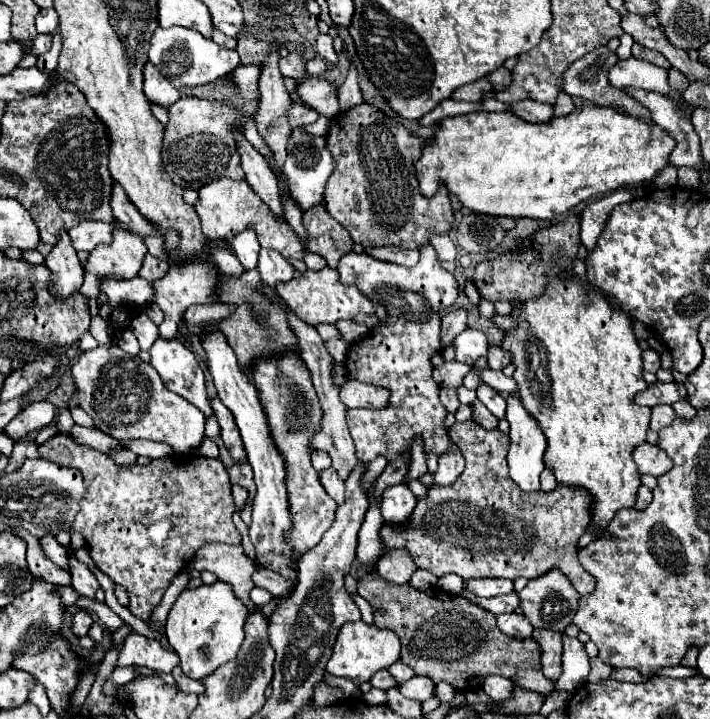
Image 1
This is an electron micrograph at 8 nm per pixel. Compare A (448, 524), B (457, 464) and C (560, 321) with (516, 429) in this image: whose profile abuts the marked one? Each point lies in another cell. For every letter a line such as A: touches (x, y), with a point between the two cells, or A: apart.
A: touches (509, 473)
B: apart
C: touches (537, 426)

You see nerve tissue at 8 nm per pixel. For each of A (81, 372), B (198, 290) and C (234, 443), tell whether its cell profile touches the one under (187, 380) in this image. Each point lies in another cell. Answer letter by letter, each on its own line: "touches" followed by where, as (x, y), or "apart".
A: touches (176, 392)
B: touches (168, 338)
C: touches (212, 408)

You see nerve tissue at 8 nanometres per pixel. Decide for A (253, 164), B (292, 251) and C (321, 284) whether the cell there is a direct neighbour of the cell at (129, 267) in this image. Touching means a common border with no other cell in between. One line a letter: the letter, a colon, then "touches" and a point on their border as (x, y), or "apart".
A: apart
B: apart
C: apart

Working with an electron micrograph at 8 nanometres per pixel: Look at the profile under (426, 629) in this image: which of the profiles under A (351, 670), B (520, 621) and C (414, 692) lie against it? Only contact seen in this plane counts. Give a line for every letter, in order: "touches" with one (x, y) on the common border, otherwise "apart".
A: touches (395, 634)
B: touches (507, 635)
C: touches (428, 677)

